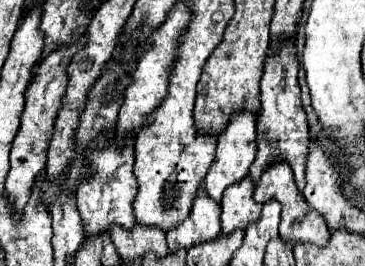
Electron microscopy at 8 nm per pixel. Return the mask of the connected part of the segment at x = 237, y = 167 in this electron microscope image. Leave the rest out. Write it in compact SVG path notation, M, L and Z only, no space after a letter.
M235 112L231 116L231 120L227 122L225 130L221 132L219 136L219 142L217 142L217 150L215 150L215 160L205 176L205 190L207 194L221 202L221 196L225 192L225 188L229 184L235 184L239 180L243 180L247 174L249 174L249 166L253 164L255 160L255 114L253 112Z

